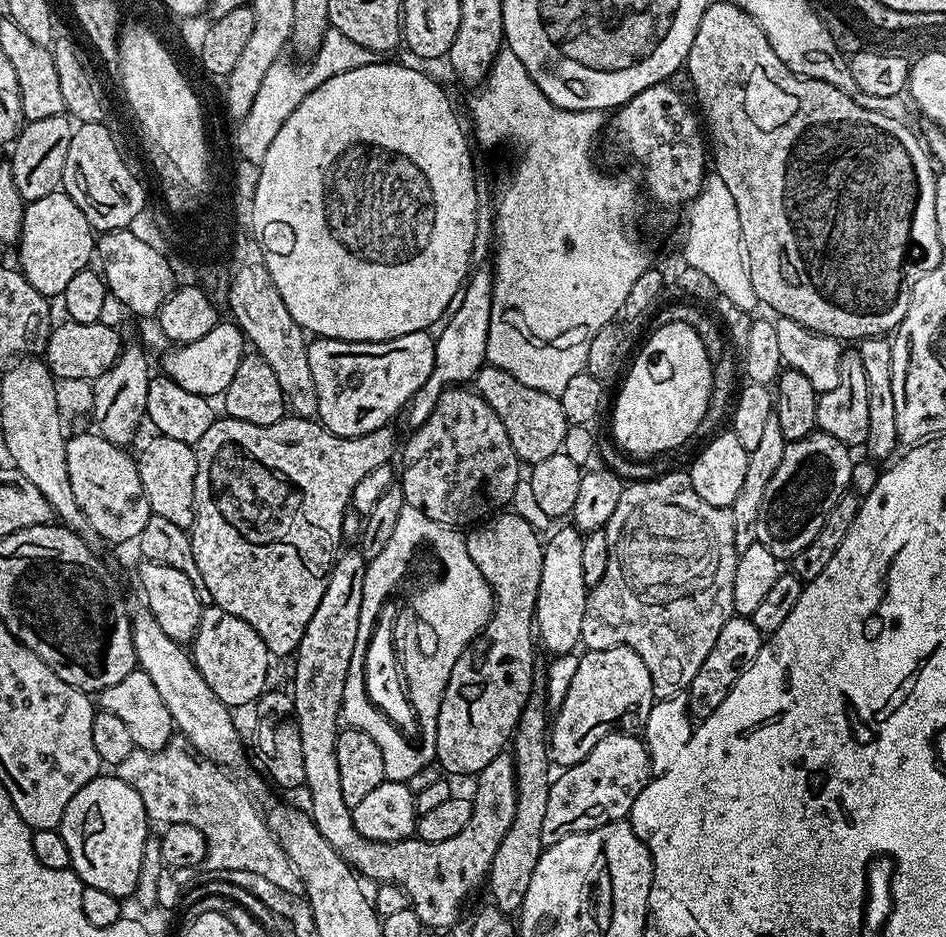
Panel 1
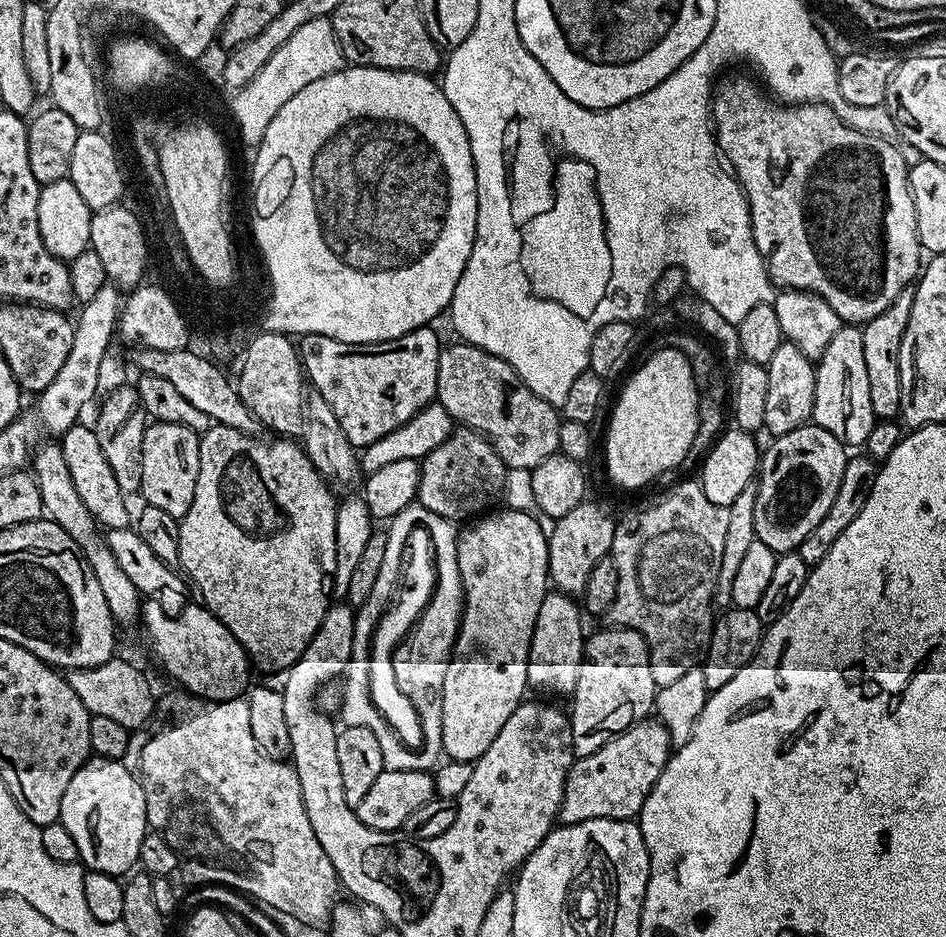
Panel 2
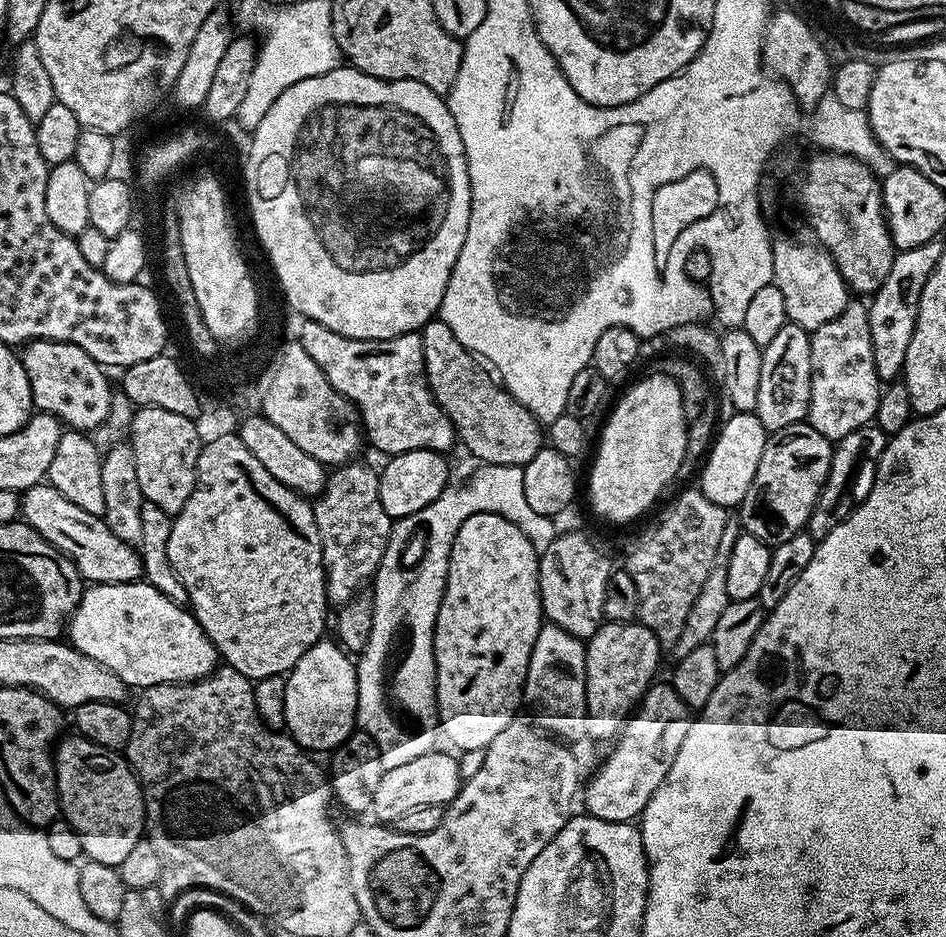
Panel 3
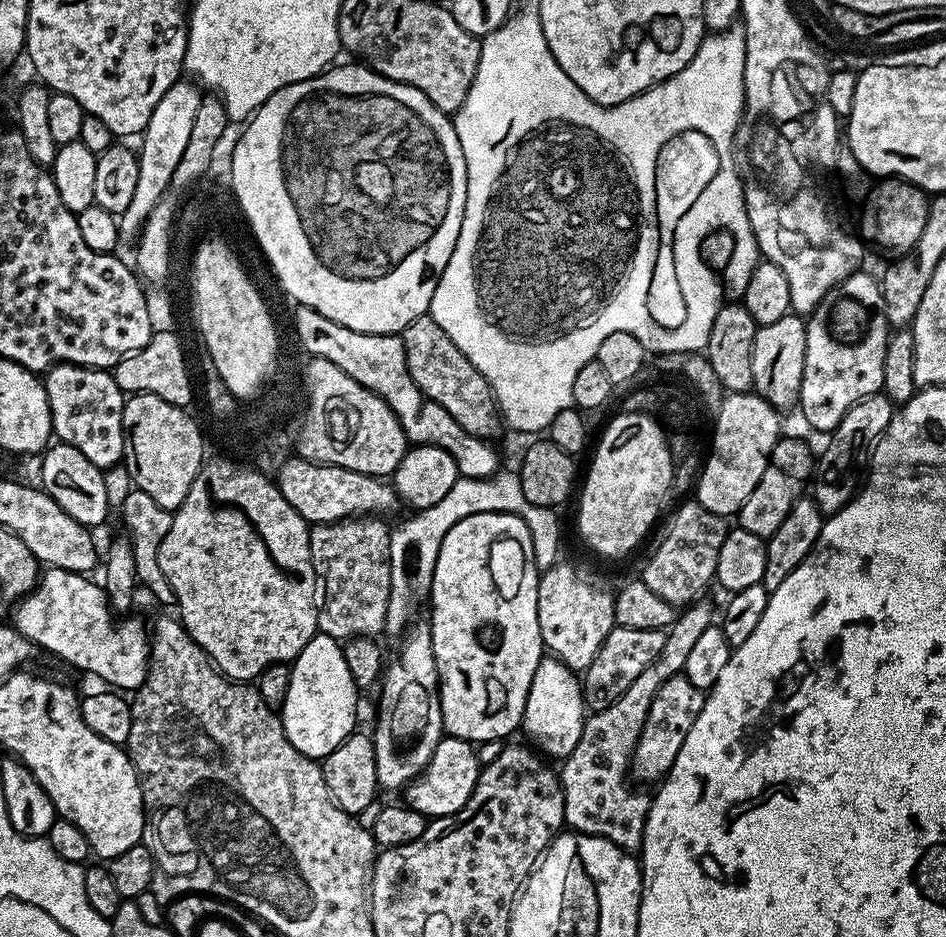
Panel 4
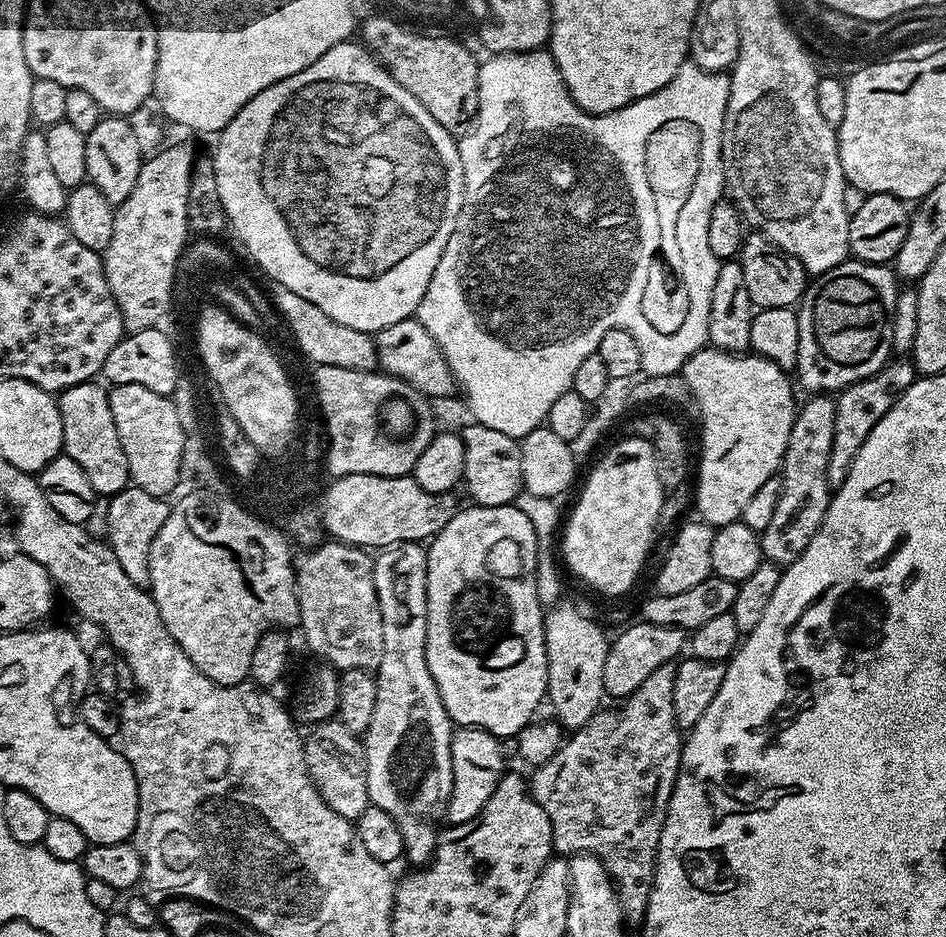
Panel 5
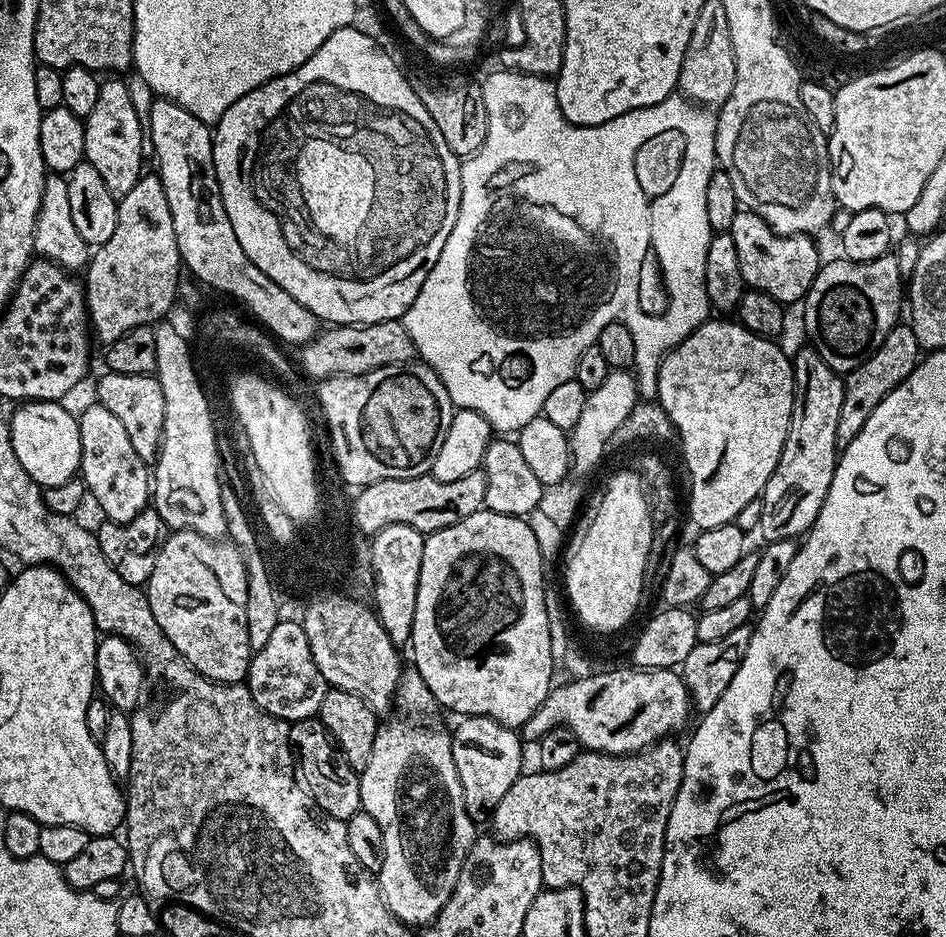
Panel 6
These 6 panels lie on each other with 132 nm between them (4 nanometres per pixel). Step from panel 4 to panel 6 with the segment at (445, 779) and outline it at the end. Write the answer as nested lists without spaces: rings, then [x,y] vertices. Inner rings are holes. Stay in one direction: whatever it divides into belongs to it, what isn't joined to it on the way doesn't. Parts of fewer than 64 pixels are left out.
[[[465,716],[459,722],[456,732],[451,733],[454,766],[458,770],[466,810],[473,820],[480,822],[483,816],[485,819],[495,810],[498,802],[502,802],[502,794],[506,794],[522,774],[522,740],[513,729],[488,716]]]

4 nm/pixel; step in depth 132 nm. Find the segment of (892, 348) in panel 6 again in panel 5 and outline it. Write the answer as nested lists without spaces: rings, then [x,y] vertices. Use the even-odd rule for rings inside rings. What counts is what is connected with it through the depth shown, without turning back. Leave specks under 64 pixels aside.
[[[892,358],[870,378],[862,382],[854,382],[846,386],[835,397],[836,413],[834,414],[834,442],[830,450],[830,466],[826,466],[826,478],[829,489],[835,490],[846,482],[846,474],[850,474],[850,466],[854,466],[854,458],[858,458],[858,450],[862,450],[862,442],[870,438],[870,430],[898,402],[898,398],[918,378],[915,364],[908,358]]]

